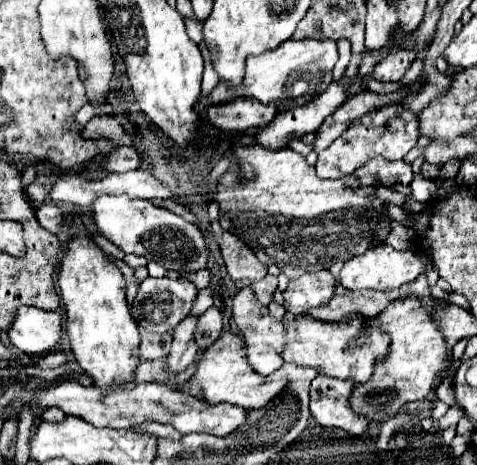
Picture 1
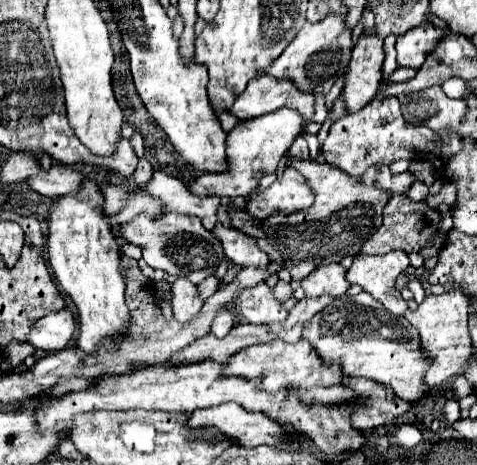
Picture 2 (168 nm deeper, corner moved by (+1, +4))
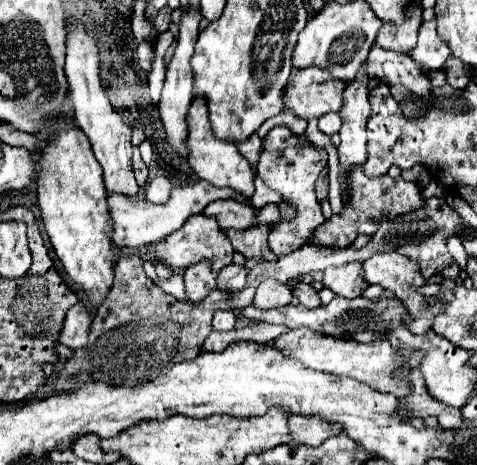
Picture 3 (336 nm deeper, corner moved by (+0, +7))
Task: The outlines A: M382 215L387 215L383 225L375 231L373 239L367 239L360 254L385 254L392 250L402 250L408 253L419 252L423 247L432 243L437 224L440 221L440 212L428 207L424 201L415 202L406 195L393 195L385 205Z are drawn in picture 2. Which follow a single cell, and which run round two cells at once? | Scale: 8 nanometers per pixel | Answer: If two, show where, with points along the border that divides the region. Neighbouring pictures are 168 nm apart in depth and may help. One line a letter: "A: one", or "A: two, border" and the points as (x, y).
A: one

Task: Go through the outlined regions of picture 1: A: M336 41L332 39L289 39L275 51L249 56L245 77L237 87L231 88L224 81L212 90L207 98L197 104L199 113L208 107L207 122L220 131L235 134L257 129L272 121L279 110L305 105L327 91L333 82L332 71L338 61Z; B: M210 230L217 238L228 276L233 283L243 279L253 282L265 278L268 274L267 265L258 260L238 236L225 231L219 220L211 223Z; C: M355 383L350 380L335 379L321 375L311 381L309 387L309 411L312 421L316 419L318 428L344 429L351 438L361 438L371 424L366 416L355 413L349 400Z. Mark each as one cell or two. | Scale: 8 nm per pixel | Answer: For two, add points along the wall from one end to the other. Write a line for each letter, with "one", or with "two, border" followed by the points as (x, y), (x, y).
A: two, border (208, 107), (225, 99), (239, 95), (249, 95), (261, 102), (274, 102), (280, 108)
B: one
C: one

